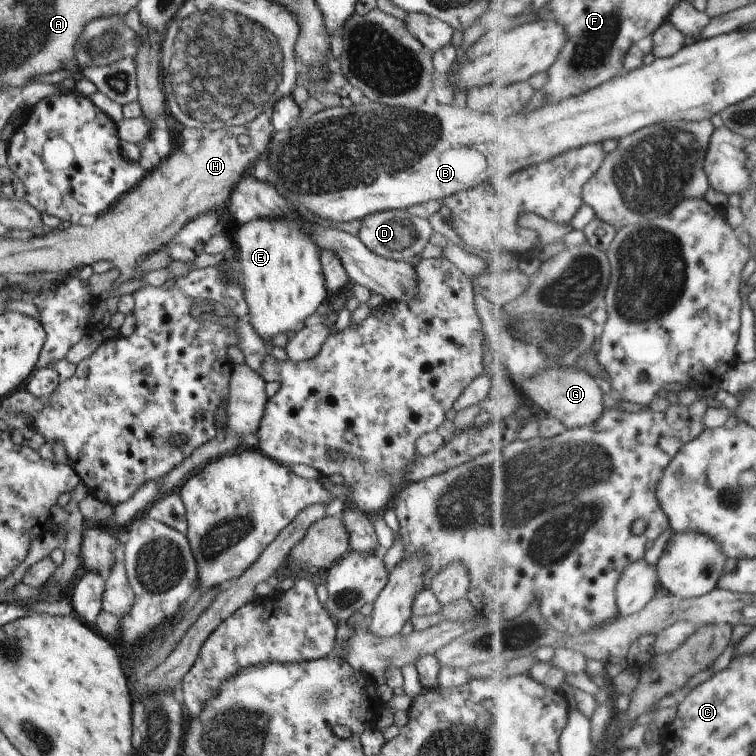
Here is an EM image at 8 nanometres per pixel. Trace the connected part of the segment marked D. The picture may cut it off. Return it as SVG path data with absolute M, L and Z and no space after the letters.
M396 209L365 216L355 236L373 255L393 261L411 261L415 256L422 254L431 233L427 219L411 216L403 209Z

